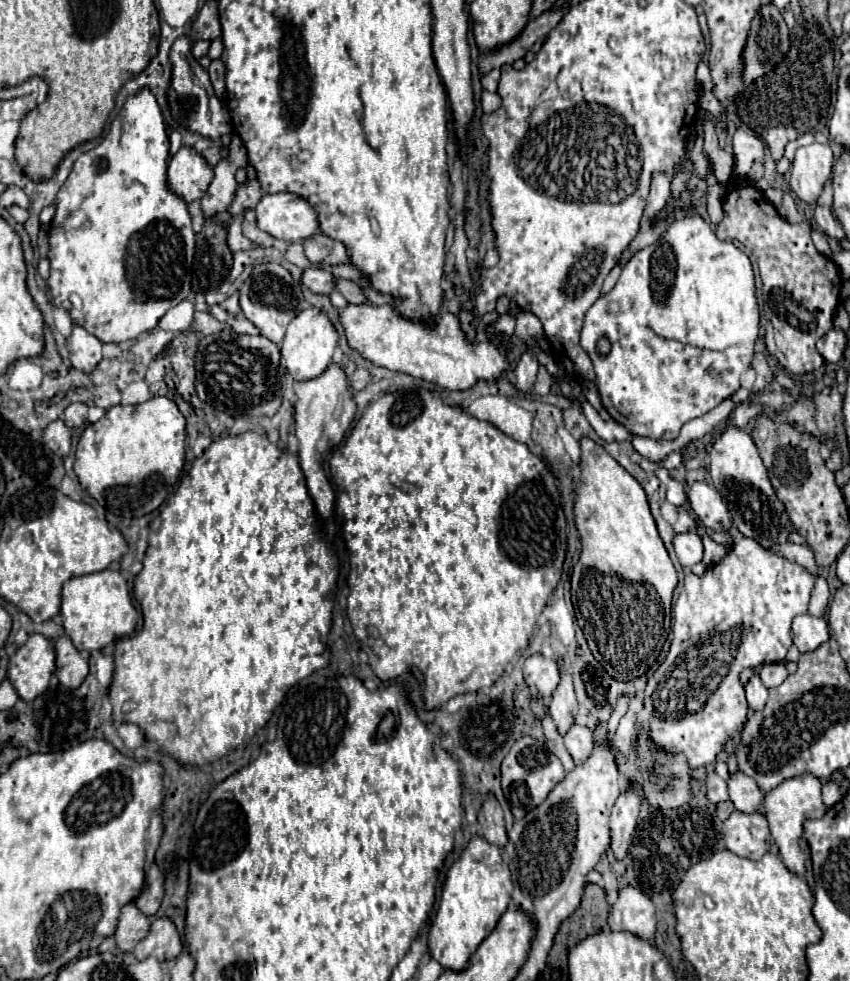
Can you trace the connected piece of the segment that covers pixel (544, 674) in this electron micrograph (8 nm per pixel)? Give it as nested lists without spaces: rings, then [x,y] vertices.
[[[530,655],[524,663],[524,681],[530,689],[532,711],[536,719],[542,721],[548,715],[552,693],[560,683],[560,671],[556,661],[542,655]]]

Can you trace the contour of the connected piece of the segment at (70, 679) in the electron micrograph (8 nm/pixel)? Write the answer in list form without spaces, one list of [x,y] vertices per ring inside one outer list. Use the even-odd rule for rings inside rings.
[[[62,635],[54,643],[56,647],[56,677],[68,689],[78,689],[88,675],[88,661],[72,645],[70,637]]]

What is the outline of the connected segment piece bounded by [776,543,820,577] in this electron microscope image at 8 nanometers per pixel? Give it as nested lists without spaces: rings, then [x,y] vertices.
[[[788,543],[788,545],[780,545],[780,549],[776,549],[776,553],[782,555],[782,557],[786,557],[786,559],[790,559],[790,561],[794,561],[794,563],[798,563],[798,565],[802,565],[802,567],[804,567],[808,573],[812,573],[814,577],[816,577],[818,571],[820,571],[820,567],[818,567],[818,563],[816,563],[816,559],[814,559],[814,553],[812,553],[812,549],[808,549],[808,547]]]

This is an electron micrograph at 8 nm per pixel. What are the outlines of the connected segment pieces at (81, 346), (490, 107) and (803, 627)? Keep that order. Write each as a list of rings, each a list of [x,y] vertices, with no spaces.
[[[78,325],[66,339],[66,345],[70,351],[72,367],[82,373],[90,373],[102,361],[102,343],[92,333],[80,329]]]
[[[482,91],[482,109],[484,113],[494,113],[500,107],[500,95]]]
[[[798,615],[792,621],[792,637],[794,645],[798,647],[800,653],[810,653],[816,651],[822,643],[830,639],[828,623],[826,619],[816,619],[812,615]]]

